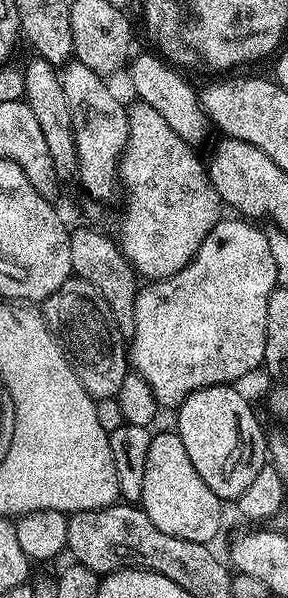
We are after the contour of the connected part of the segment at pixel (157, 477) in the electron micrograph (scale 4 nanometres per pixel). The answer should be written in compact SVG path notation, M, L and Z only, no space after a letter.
M156 432L149 443L149 455L145 459L145 479L143 480L143 500L141 507L153 519L153 527L165 531L165 535L177 535L177 539L189 539L193 543L207 545L219 533L223 525L224 502L220 501L205 484L205 479L197 475L197 467L193 467L189 455L185 451L185 443L181 443L178 432Z

